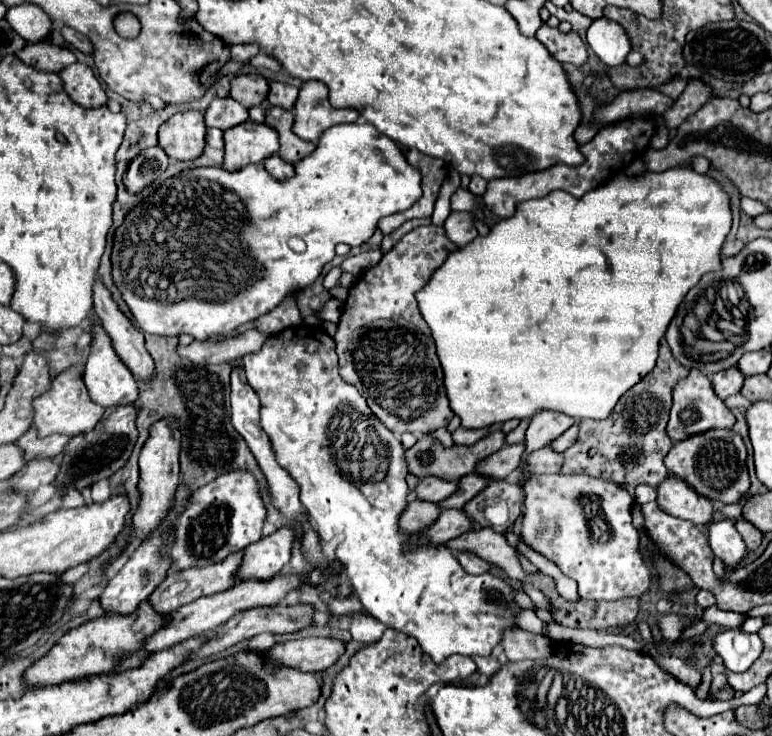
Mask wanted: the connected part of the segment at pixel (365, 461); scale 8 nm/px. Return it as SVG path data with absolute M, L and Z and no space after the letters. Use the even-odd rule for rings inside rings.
M292 327L292 329L284 329L280 331L278 335L272 335L266 343L266 347L262 347L262 351L256 351L256 353L248 353L244 355L244 369L246 369L246 379L250 383L250 387L258 393L260 397L260 403L262 403L262 429L266 431L266 435L270 437L272 441L272 449L274 449L274 455L276 455L276 461L288 471L288 475L300 485L300 501L302 505L306 507L306 511L310 513L312 517L312 523L316 523L316 531L320 535L320 539L324 541L334 541L336 543L336 555L338 555L338 561L342 561L346 565L346 571L352 579L352 589L356 591L362 607L372 615L376 617L378 621L382 621L386 627L394 629L394 631L400 631L404 635L410 635L414 637L422 651L428 653L432 657L434 663L442 663L442 659L446 659L448 655L454 655L454 653L460 653L460 655L492 655L494 649L502 643L502 635L506 629L516 629L516 615L522 613L522 607L514 601L516 597L516 589L502 577L496 577L496 575L468 575L462 565L458 563L456 555L450 553L450 549L446 549L444 545L440 547L430 547L426 543L424 537L416 535L416 533L402 533L398 529L398 517L400 513L404 511L406 507L406 495L408 495L408 485L406 485L406 475L408 475L408 463L406 463L406 451L398 439L396 433L392 433L368 407L366 399L360 395L360 391L344 381L340 375L338 375L338 357L336 357L336 351L334 351L334 339L324 333L324 329L320 327ZM404 541L410 541L410 543L416 543L416 547L412 547L410 551L412 553L400 553L402 551L402 545Z

